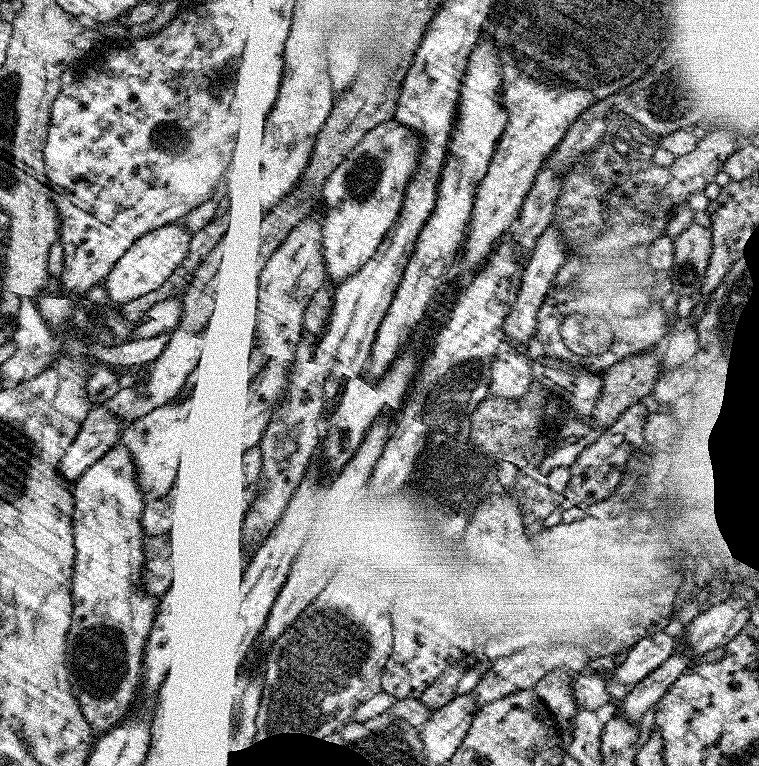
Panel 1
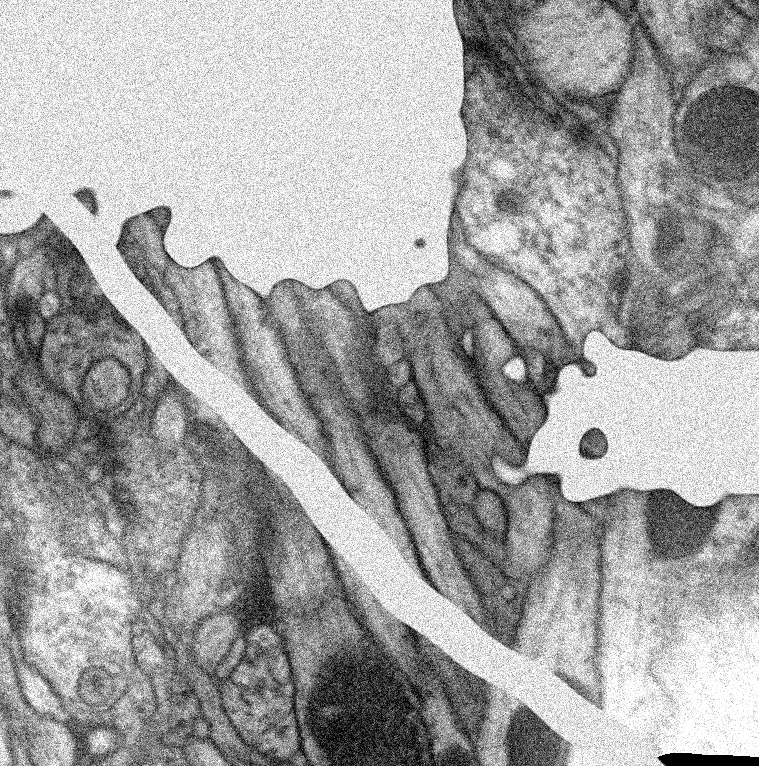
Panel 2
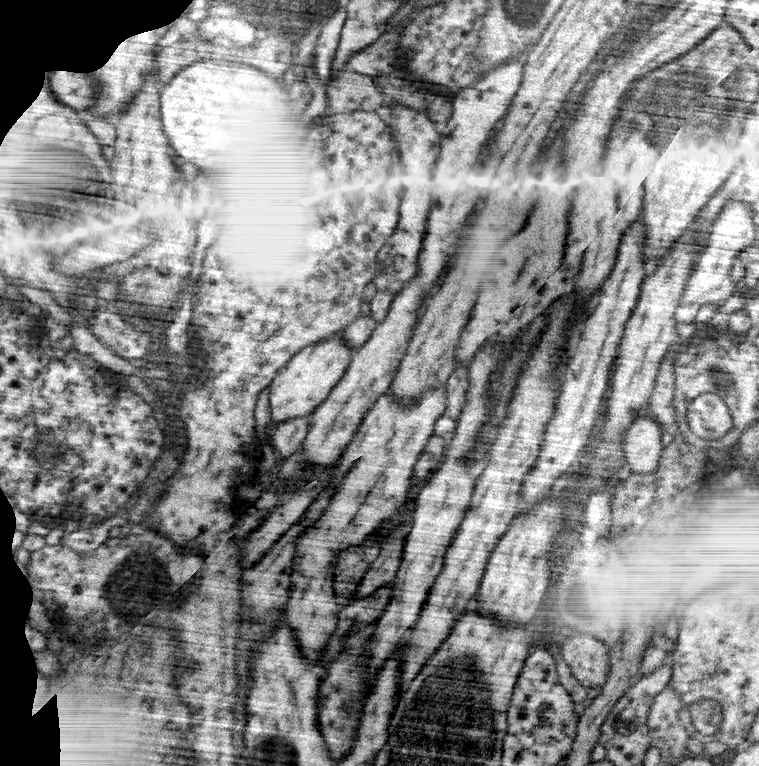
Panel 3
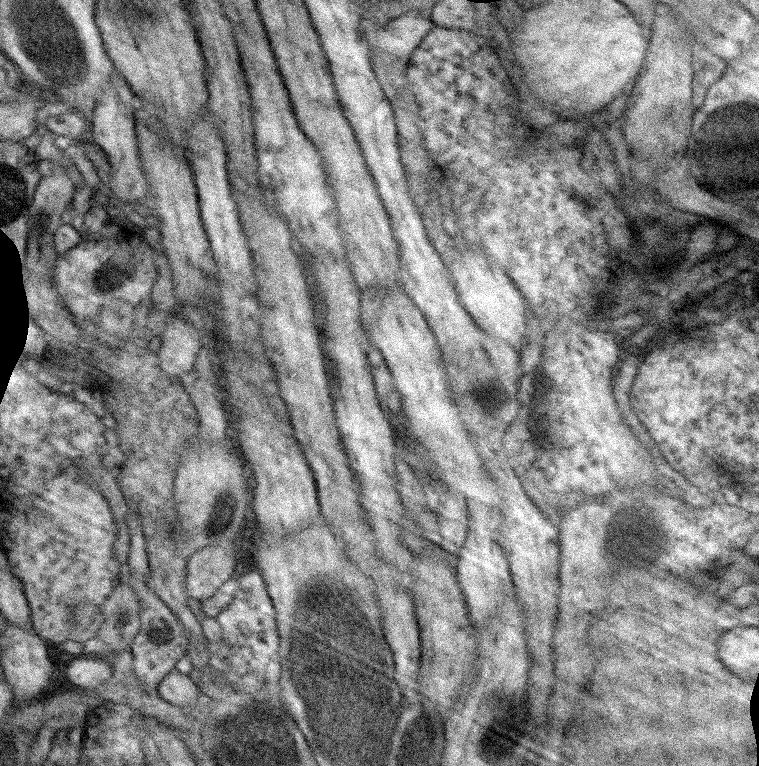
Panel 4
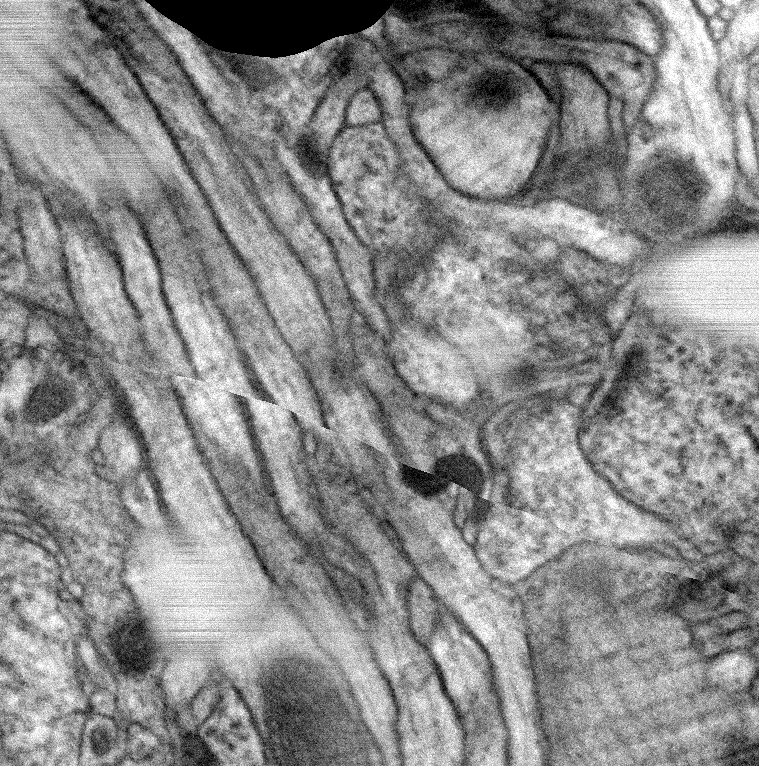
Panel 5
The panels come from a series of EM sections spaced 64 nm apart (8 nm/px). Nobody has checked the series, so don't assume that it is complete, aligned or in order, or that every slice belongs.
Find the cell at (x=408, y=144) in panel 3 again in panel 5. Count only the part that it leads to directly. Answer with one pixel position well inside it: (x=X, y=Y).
(x=329, y=118)

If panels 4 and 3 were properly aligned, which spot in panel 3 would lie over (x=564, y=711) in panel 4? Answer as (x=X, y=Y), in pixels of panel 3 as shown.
(x=213, y=749)

